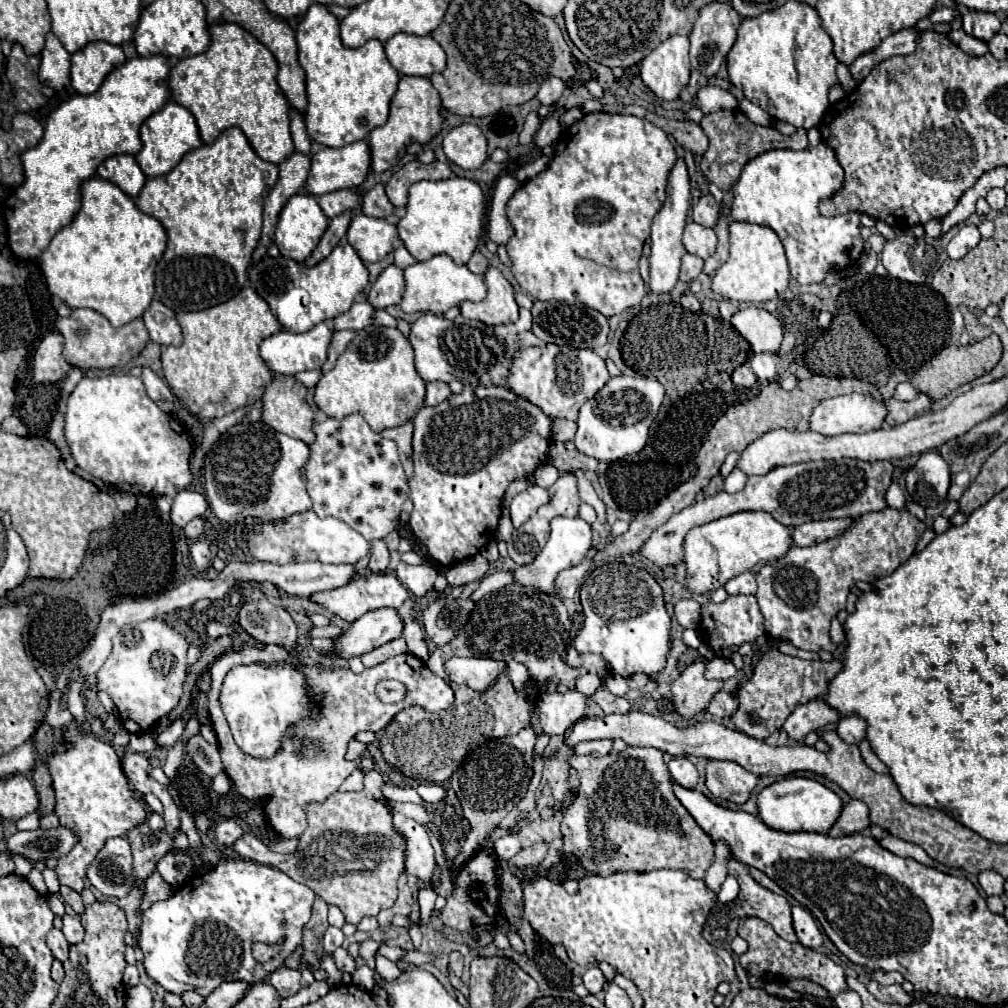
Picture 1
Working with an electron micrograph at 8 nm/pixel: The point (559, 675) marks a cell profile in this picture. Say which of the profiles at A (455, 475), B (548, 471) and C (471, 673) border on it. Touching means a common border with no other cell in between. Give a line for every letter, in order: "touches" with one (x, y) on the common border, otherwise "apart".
A: apart
B: apart
C: touches (469, 654)

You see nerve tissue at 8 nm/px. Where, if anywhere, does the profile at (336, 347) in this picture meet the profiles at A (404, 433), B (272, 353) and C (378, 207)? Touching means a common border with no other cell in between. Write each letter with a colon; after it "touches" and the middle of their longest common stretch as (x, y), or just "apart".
A: apart
B: touches (327, 350)
C: apart

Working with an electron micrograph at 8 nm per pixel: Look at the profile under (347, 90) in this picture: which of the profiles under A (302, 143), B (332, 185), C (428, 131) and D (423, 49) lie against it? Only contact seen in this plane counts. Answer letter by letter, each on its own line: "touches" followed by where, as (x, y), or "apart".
A: touches (306, 128)
B: touches (347, 144)
C: touches (388, 111)
D: touches (389, 60)

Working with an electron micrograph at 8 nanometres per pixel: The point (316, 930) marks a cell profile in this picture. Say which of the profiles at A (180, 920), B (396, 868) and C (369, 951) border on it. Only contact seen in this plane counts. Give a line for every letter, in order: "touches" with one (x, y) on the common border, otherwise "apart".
A: touches (312, 903)
B: touches (322, 898)
C: apart

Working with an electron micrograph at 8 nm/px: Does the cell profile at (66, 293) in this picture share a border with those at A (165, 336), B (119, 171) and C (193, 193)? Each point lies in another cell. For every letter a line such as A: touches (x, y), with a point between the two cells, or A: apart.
A: touches (148, 307)
B: touches (116, 185)
C: touches (166, 243)

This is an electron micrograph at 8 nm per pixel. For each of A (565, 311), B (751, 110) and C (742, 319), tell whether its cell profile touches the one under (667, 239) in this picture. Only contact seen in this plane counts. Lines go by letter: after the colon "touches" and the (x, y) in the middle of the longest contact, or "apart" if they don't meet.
A: apart
B: apart
C: apart

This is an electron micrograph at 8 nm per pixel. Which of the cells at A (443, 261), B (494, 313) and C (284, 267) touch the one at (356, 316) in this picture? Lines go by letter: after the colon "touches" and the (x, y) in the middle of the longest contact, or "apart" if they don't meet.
A: apart
B: apart
C: touches (345, 311)

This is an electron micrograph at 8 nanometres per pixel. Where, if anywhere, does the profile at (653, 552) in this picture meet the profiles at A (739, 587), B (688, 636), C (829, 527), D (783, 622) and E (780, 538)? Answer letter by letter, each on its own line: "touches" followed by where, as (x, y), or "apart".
A: apart
B: apart
C: touches (824, 519)
D: touches (871, 511)
E: touches (728, 515)

